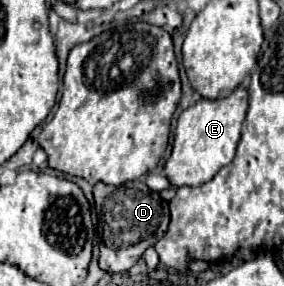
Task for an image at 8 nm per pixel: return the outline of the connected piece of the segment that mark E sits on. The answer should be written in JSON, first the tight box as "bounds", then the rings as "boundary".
{"bounds":[166,86,248,188],"boundary":[[[238,86],[230,96],[220,100],[208,100],[202,98],[194,106],[186,108],[176,124],[176,138],[172,154],[166,162],[166,176],[168,180],[180,188],[180,186],[200,186],[214,178],[214,174],[228,166],[236,156],[236,146],[242,136],[242,124],[246,120],[248,112],[248,90],[244,86]]]}

